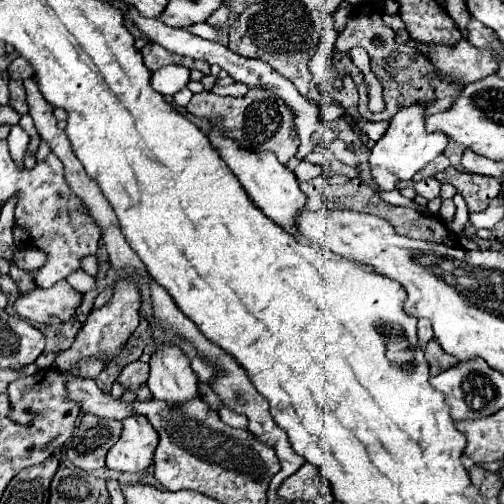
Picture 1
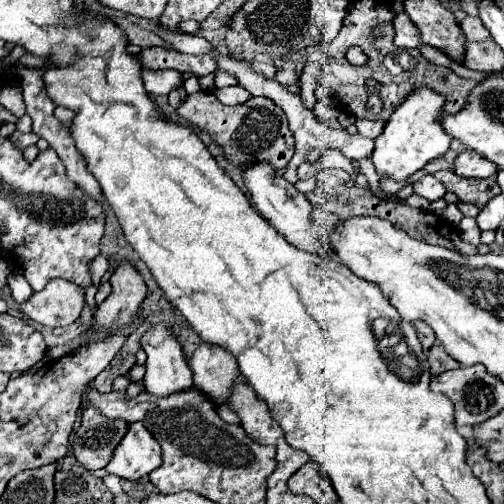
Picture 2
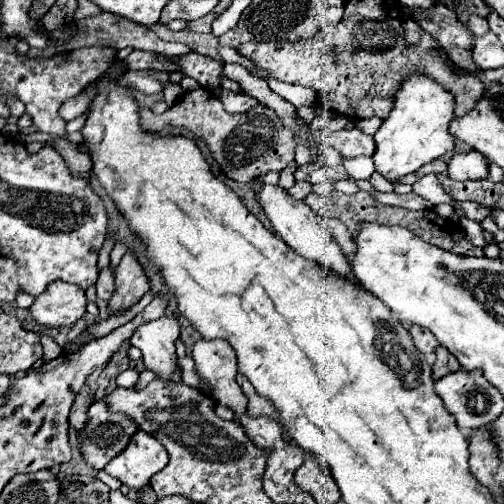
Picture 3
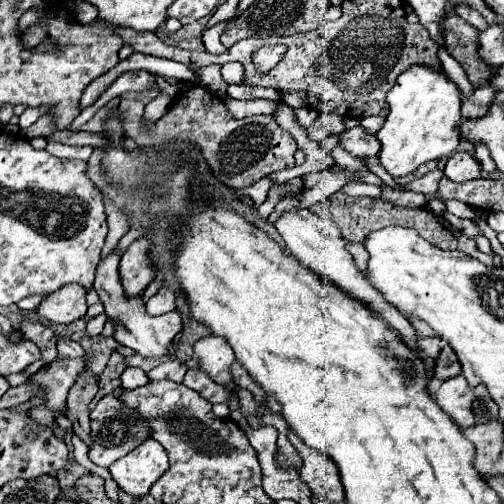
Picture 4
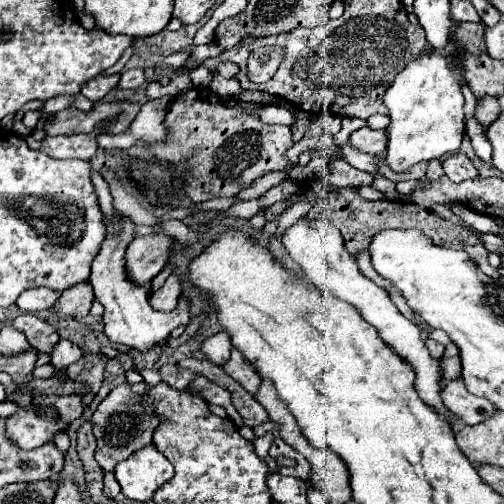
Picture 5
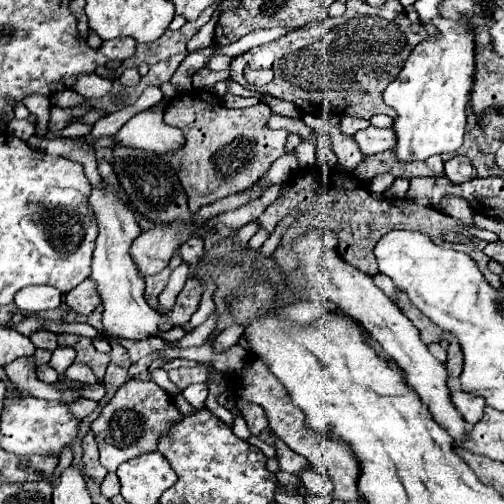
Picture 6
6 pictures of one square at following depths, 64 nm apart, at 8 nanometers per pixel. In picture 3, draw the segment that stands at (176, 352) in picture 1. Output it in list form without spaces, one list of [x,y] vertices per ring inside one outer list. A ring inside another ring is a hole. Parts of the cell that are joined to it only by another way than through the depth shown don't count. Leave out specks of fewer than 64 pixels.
[[[162,316],[152,322],[140,324],[128,342],[142,352],[148,370],[154,370],[160,380],[170,380],[176,368],[174,342],[180,336],[180,324],[172,316]]]

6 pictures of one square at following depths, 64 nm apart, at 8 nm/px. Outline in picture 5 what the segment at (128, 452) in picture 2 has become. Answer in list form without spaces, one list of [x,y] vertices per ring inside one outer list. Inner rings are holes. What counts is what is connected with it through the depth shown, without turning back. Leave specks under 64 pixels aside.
[[[152,444],[142,448],[140,452],[134,452],[128,460],[120,462],[114,474],[122,486],[122,494],[128,500],[148,502],[152,500],[156,488],[172,480],[174,468],[168,458]]]

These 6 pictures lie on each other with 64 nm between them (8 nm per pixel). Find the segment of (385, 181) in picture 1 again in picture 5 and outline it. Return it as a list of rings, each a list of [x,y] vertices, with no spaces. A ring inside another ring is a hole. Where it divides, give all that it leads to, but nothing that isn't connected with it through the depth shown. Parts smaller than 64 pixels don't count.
[[[452,36],[442,50],[432,46],[424,48],[416,60],[412,60],[392,82],[384,94],[384,104],[390,110],[390,126],[386,128],[388,146],[386,162],[394,172],[404,172],[412,162],[442,158],[454,154],[464,136],[464,80],[456,78],[450,70],[452,64],[460,66],[462,48],[456,46]]]

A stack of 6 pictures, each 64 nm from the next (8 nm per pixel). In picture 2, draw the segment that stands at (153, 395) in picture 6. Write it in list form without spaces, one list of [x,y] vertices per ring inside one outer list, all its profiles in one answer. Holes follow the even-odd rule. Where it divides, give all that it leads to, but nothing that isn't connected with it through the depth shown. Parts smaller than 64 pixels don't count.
[[[88,406],[74,436],[74,456],[88,470],[100,470],[110,462],[116,446],[122,442],[126,432],[126,420],[106,418],[98,408]]]

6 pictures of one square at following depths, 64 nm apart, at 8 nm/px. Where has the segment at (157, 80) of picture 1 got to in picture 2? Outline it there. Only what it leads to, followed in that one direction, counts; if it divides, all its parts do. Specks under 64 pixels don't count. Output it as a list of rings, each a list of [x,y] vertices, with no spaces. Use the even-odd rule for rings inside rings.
[[[142,70],[142,82],[148,94],[168,94],[182,86],[180,72],[176,70]]]

